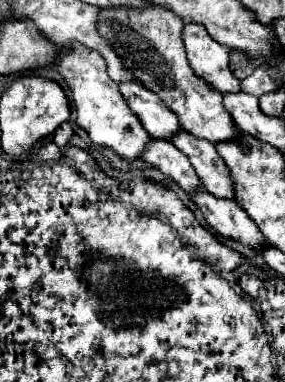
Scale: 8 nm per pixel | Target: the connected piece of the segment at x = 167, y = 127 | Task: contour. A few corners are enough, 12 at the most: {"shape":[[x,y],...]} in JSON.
{"shape":[[121,83],[133,113],[155,139],[173,141],[181,123],[143,85]]}

